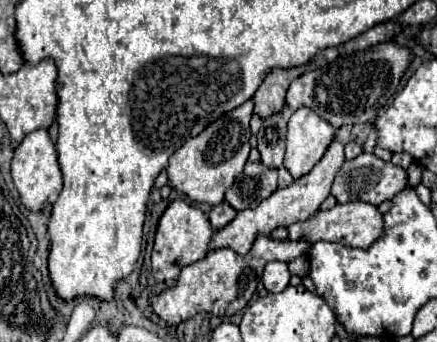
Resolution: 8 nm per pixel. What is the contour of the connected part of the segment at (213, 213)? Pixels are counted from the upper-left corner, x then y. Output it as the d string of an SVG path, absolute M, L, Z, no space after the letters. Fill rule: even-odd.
M219 203L219 205L213 205L211 211L209 211L209 221L211 221L211 227L217 231L221 227L225 227L229 221L233 221L237 215L237 211L229 205L229 203Z

